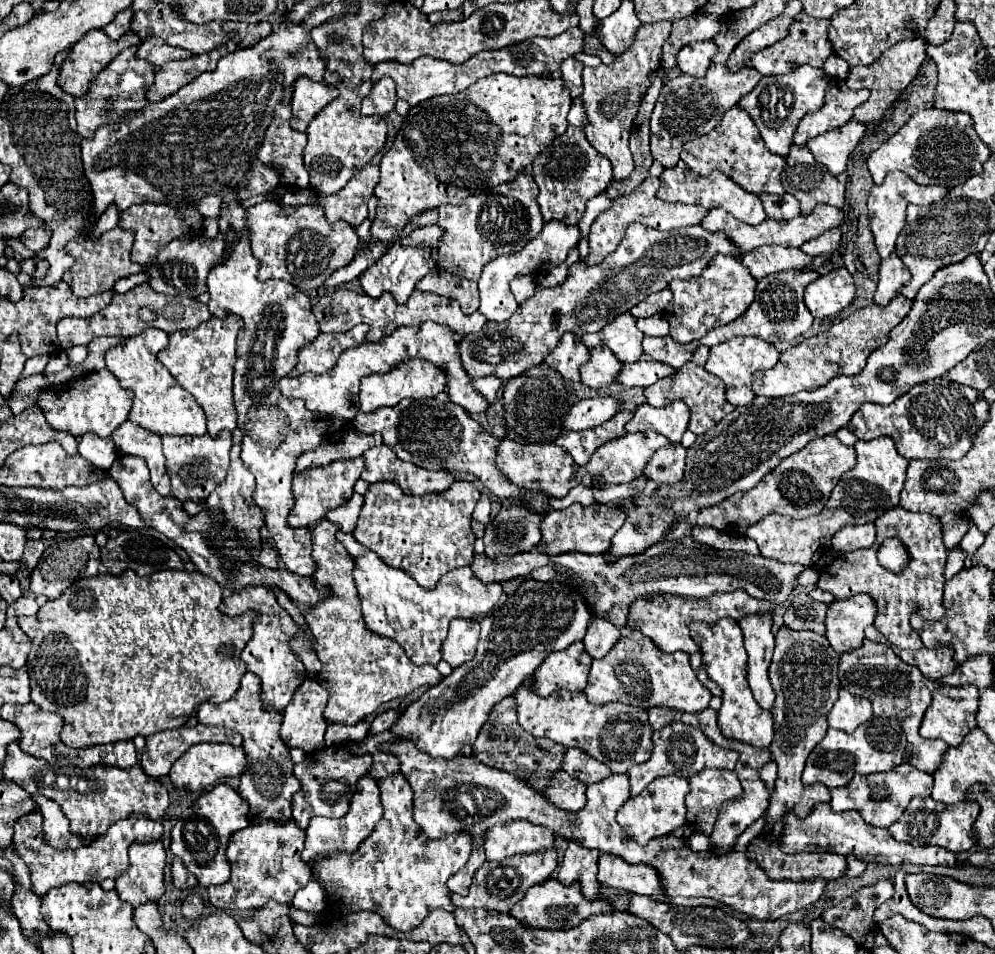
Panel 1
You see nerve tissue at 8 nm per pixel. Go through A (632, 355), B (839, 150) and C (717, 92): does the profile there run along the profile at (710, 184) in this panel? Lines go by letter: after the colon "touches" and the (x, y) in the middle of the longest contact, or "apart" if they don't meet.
A: apart
B: apart
C: touches (674, 165)

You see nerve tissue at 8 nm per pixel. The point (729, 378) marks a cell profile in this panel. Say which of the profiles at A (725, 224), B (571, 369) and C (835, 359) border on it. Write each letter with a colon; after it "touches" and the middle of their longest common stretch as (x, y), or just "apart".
A: apart
B: apart
C: touches (759, 370)

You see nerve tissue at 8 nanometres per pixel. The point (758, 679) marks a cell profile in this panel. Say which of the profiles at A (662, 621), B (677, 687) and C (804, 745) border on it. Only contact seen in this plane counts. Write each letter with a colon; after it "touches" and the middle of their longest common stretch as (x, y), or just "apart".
A: touches (754, 614)
B: apart
C: touches (767, 672)

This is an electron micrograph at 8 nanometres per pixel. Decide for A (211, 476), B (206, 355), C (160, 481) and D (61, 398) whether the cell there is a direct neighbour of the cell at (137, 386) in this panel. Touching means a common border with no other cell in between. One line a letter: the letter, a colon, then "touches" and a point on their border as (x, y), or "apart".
A: touches (183, 435)
B: touches (181, 385)
C: touches (144, 428)
D: touches (122, 387)

